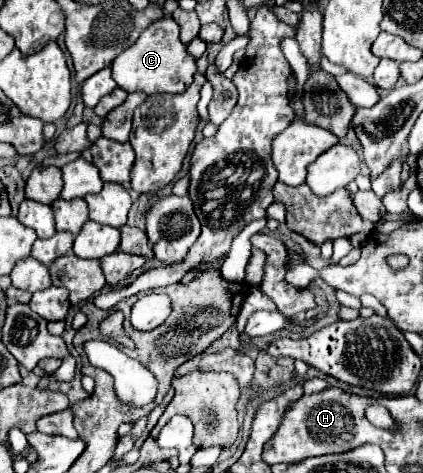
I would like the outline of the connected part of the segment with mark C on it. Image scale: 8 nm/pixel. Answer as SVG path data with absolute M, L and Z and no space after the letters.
M162 18L152 22L136 40L134 46L126 48L110 64L112 78L126 92L144 92L144 94L182 94L190 84L196 72L196 60L188 54L186 46L180 40L178 24L172 18Z

